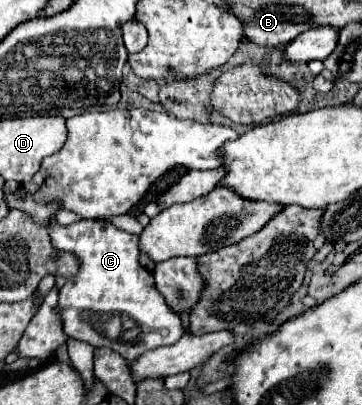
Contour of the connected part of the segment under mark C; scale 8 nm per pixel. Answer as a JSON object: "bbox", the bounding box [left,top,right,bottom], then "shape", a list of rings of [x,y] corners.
{"bbox":[49,219,185,361],"shape":[[[101,219],[79,221],[69,227],[61,227],[59,223],[49,225],[49,235],[53,239],[53,247],[61,251],[71,251],[79,257],[81,269],[73,279],[67,279],[59,291],[59,313],[63,317],[63,329],[69,337],[77,341],[85,341],[93,347],[107,347],[117,351],[127,361],[135,361],[147,351],[157,347],[173,345],[181,335],[185,335],[185,325],[181,315],[175,313],[165,297],[157,291],[153,275],[139,263],[139,237],[127,231],[121,231]]]}

